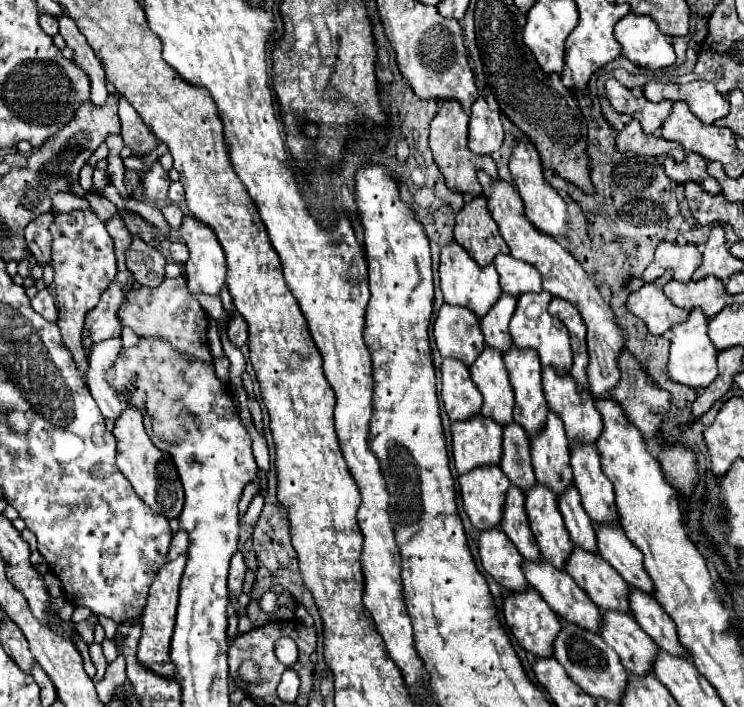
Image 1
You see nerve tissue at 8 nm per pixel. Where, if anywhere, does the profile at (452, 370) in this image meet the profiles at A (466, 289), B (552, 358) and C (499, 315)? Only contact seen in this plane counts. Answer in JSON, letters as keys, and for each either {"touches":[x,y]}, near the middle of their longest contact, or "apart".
{"A":"apart","B":"apart","C":"apart"}

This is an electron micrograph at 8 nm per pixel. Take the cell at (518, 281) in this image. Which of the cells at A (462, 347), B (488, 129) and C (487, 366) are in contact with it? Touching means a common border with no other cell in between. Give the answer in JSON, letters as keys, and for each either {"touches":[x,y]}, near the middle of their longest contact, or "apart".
{"A":"apart","B":"apart","C":"apart"}

